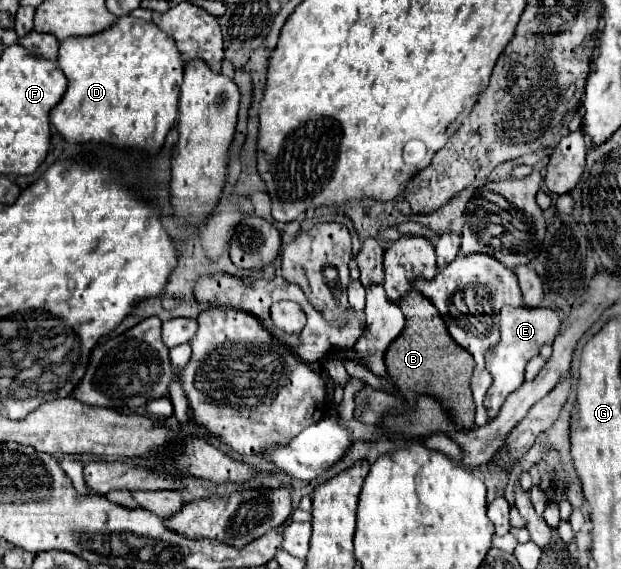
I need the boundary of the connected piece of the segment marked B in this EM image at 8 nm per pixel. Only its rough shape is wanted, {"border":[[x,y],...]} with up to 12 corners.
{"border":[[417,290],[385,364],[415,406],[433,396],[473,428],[475,360]]}

